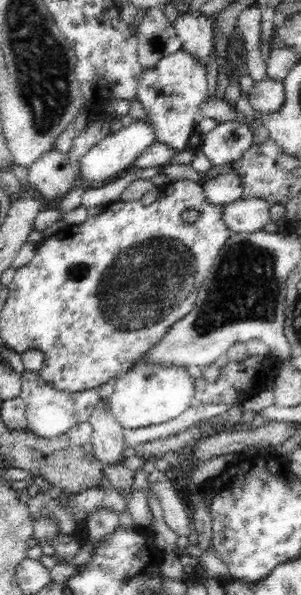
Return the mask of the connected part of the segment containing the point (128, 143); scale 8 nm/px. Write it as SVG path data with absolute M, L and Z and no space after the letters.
M147 118L145 121L133 121L128 126L123 126L117 133L109 134L107 138L101 140L96 146L93 146L81 160L79 160L79 176L77 183L82 182L88 186L93 182L105 182L111 178L118 178L125 171L131 168L135 158L151 144L155 144L155 130L151 121Z

